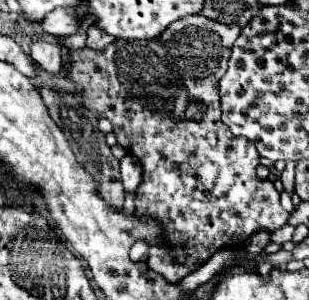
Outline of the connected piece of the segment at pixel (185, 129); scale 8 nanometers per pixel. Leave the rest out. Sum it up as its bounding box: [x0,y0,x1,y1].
[69,16,289,282]

